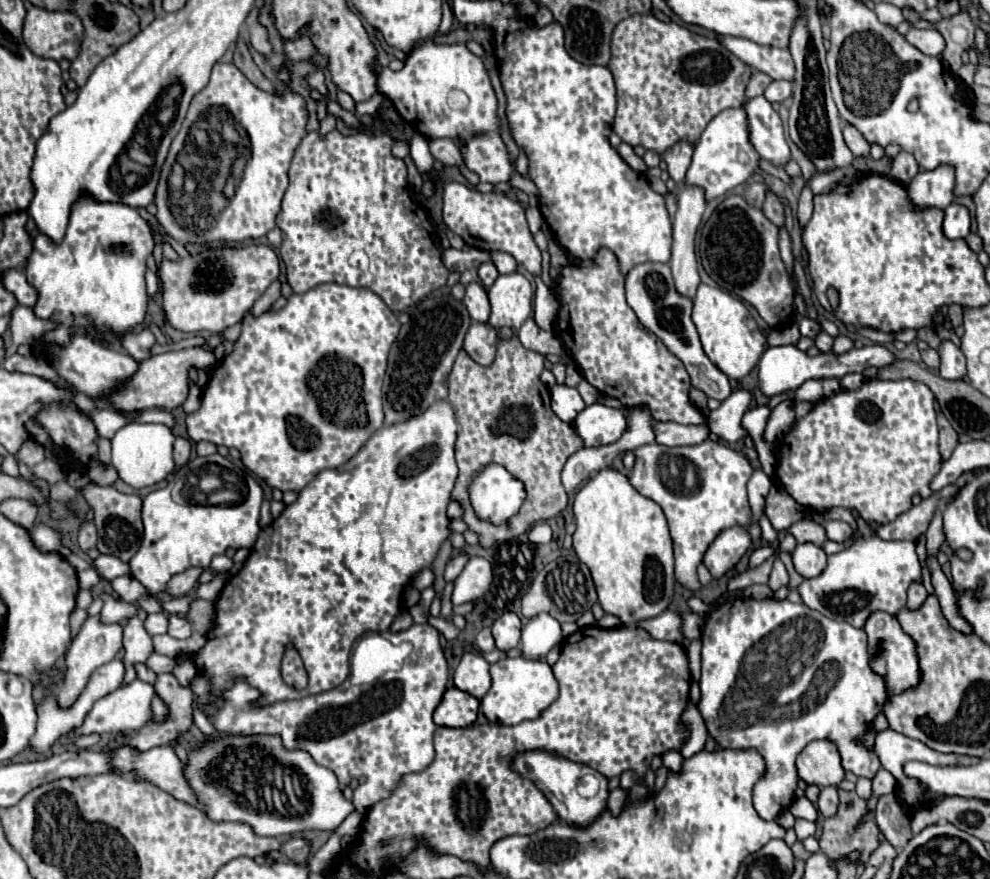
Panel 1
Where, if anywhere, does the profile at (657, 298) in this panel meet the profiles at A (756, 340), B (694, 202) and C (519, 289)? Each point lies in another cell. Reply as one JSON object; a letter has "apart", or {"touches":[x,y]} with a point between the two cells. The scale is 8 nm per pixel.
{"A":{"touches":[701,346]},"B":{"touches":[675,285]},"C":"apart"}

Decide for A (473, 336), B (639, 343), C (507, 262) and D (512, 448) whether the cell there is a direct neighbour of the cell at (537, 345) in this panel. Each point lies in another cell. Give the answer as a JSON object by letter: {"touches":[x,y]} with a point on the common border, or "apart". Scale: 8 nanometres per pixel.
{"A":"apart","B":{"touches":[560,341]},"C":"apart","D":{"touches":[526,348]}}

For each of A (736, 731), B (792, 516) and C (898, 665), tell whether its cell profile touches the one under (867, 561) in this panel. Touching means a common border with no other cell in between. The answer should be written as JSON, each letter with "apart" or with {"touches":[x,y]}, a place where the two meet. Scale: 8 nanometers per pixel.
{"A":{"touches":[831,618]},"B":"apart","C":{"touches":[877,611]}}

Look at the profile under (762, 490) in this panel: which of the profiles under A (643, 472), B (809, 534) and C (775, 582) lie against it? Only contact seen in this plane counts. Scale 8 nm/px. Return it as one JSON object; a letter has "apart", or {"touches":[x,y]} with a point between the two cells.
{"A":{"touches":[748,499]},"B":"apart","C":"apart"}

